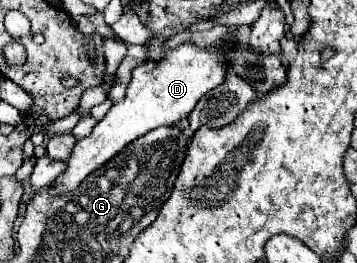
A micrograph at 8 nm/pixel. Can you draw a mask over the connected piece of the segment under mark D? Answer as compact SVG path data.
M186 42L174 50L164 50L160 58L154 62L144 62L132 70L132 80L126 88L126 96L122 102L116 102L108 114L96 124L96 128L72 150L72 156L66 160L66 172L58 176L58 192L70 192L80 186L80 182L92 174L96 168L106 164L112 156L116 156L124 146L144 136L146 132L158 126L172 126L194 110L196 102L220 86L228 74L228 58L224 52L198 48L192 42Z

